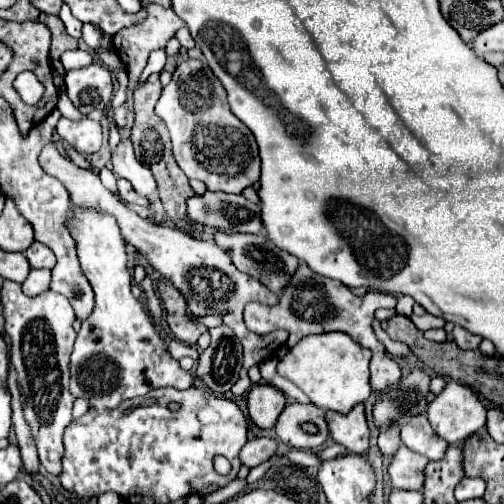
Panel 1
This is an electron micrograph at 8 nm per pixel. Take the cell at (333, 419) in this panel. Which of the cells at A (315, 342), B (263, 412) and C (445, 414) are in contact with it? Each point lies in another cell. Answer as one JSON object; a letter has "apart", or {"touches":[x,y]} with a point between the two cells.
{"A":{"touches":[343,413]},"B":"apart","C":"apart"}

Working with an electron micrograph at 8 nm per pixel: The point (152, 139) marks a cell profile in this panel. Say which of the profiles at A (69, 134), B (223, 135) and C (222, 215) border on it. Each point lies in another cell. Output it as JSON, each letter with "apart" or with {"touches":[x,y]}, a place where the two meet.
{"A":"apart","B":{"touches":[169,136]},"C":{"touches":[185,210]}}

